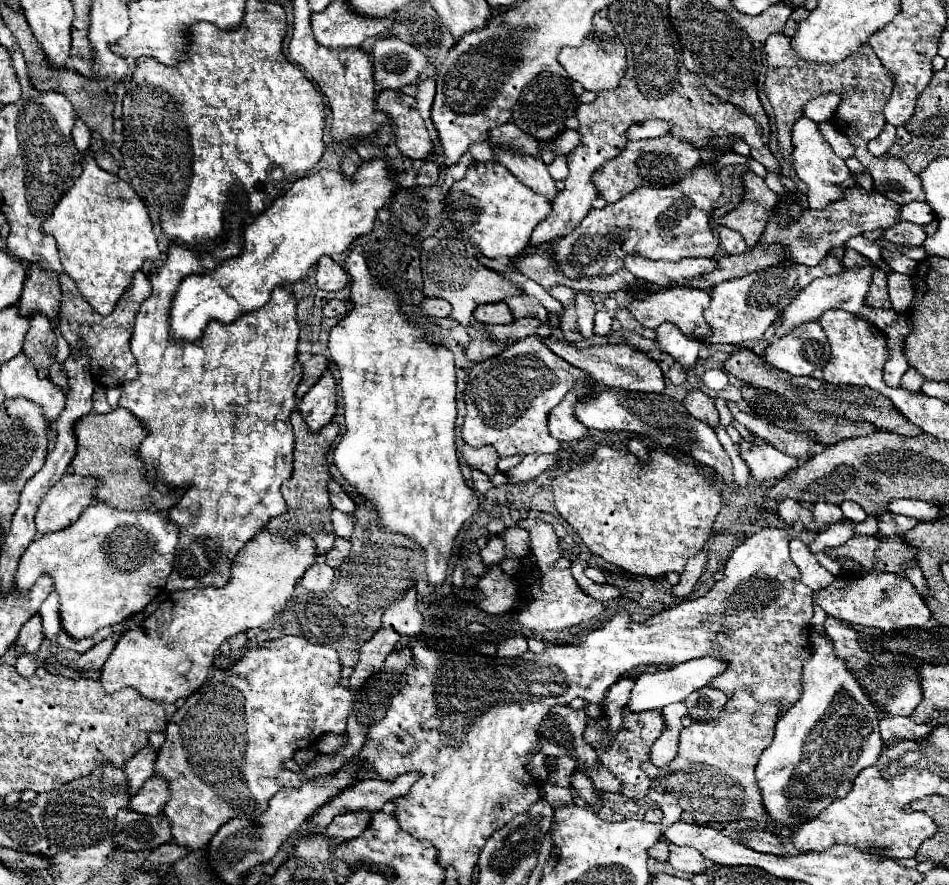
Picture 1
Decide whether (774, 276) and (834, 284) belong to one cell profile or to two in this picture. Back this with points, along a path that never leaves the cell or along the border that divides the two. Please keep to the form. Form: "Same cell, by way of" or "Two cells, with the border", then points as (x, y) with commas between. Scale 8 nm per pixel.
Two cells, with the border (780, 318), (783, 310), (814, 279), (841, 273), (843, 267)

